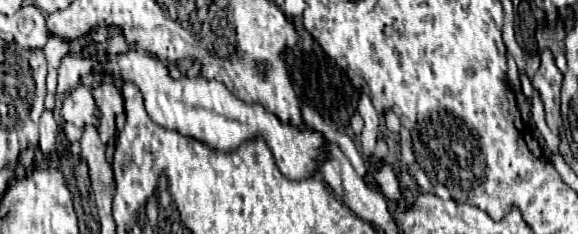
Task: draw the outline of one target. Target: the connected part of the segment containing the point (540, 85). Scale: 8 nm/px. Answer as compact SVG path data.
M548 48L542 52L542 64L540 64L536 76L532 78L532 86L534 86L534 90L540 94L540 100L542 100L542 104L544 104L548 128L558 136L562 124L554 118L552 108L554 108L556 104L560 104L562 72L556 68L554 56L552 56L552 52L550 52Z

